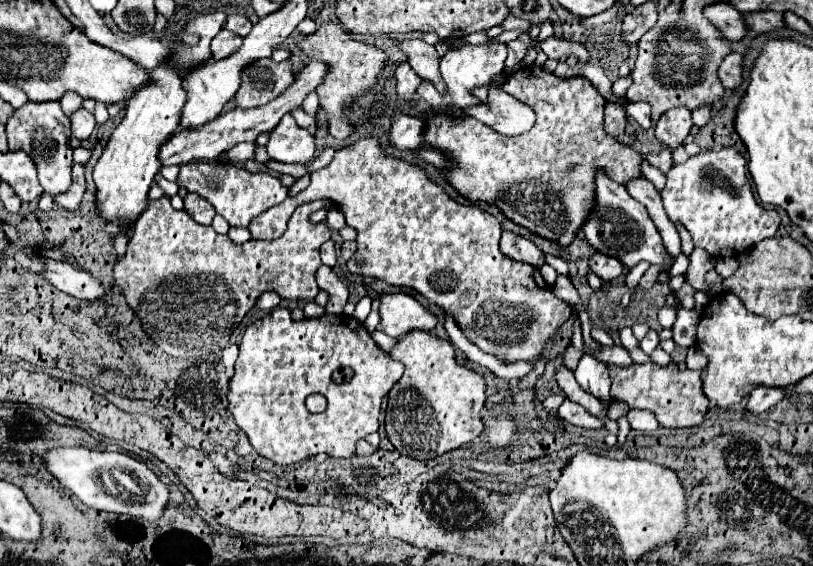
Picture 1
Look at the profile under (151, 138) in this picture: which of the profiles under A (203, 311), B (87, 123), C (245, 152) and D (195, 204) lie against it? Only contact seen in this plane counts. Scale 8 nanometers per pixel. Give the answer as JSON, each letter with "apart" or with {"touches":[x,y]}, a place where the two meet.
{"A":{"touches":[140,215]},"B":"apart","C":"apart","D":"apart"}

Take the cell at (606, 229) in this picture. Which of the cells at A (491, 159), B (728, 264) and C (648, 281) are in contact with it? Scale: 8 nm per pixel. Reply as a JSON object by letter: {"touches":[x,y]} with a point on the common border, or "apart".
{"A":{"touches":[595,193]},"B":"apart","C":{"touches":[658,265]}}

